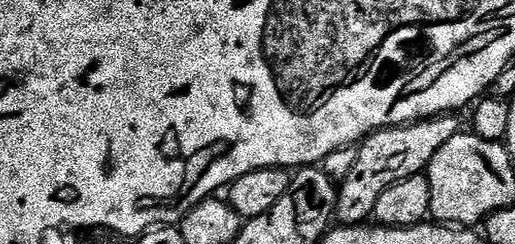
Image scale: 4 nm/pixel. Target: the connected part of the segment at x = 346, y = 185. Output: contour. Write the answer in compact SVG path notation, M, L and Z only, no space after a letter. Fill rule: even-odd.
M452 114L433 116L415 124L402 124L399 128L384 128L365 136L359 145L358 162L354 170L339 185L336 193L335 219L344 226L360 226L372 220L372 211L382 190L394 186L399 180L419 176L428 163L450 142L450 138L461 135L462 128Z

